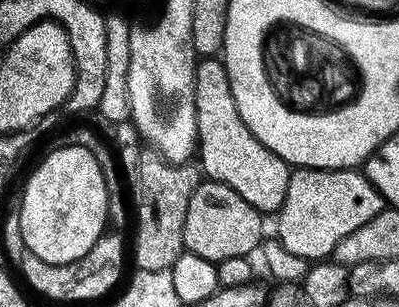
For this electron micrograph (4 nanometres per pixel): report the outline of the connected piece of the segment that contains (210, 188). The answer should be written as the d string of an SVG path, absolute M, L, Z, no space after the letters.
M200 180L199 186L193 191L193 199L189 199L189 211L185 211L184 250L193 255L201 255L201 259L209 259L216 263L225 259L251 257L254 249L256 252L265 240L263 221L265 221L264 214L249 203L245 203L245 199L241 199L241 195L237 195L237 191L233 191L233 187L220 181Z

